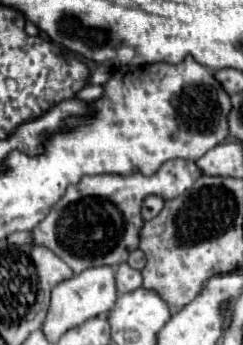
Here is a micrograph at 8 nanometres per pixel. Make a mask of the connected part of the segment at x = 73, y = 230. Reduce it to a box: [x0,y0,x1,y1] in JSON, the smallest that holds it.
[32,159,202,273]

